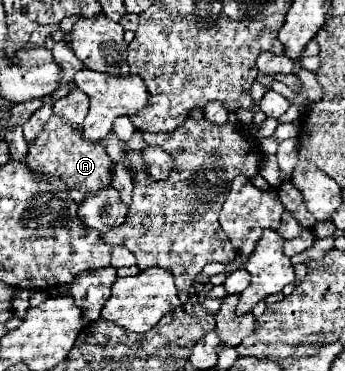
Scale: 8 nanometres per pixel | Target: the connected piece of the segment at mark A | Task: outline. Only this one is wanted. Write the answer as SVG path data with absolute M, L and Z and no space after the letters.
M73 89L67 97L55 101L53 115L35 139L29 145L27 165L37 175L53 175L67 183L71 197L79 203L85 199L87 193L99 191L111 185L111 171L109 159L105 149L99 143L87 143L83 139L83 119L89 109L89 97L83 91Z

